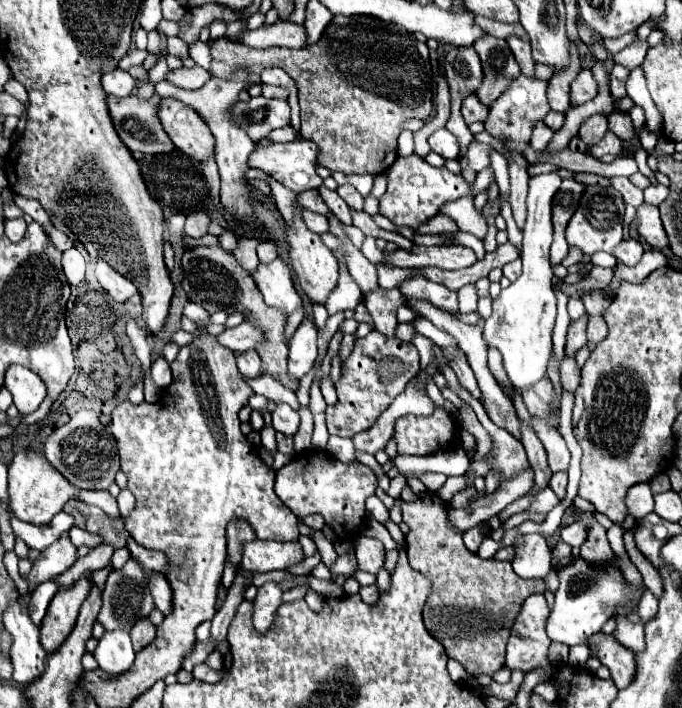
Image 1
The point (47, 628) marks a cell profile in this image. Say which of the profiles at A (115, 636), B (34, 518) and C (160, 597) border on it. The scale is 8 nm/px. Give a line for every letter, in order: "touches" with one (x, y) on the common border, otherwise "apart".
A: apart
B: apart
C: apart

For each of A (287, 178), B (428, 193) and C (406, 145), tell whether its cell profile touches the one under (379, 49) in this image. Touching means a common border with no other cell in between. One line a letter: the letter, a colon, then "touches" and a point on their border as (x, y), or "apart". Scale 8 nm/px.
A: touches (316, 144)
B: touches (391, 164)
C: touches (397, 143)

